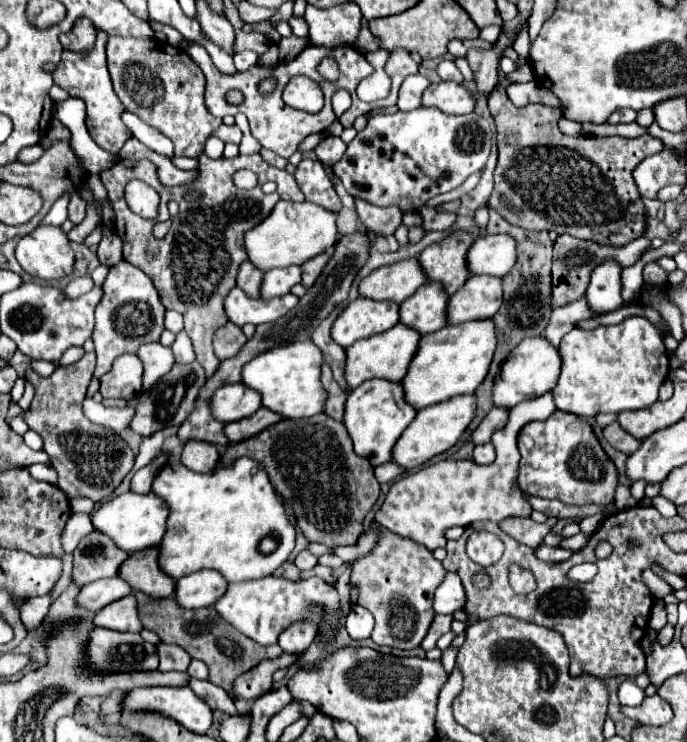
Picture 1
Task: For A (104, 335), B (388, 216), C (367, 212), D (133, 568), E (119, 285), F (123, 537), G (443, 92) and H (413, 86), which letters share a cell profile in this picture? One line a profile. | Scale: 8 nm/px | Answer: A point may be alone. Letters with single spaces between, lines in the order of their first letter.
A E
B C
D
F
G
H

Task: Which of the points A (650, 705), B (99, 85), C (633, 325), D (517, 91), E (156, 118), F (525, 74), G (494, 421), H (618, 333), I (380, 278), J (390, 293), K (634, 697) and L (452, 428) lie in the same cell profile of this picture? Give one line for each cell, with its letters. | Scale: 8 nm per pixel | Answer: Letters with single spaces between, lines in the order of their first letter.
A
B
C H
D
E
F
G
I J
K
L

